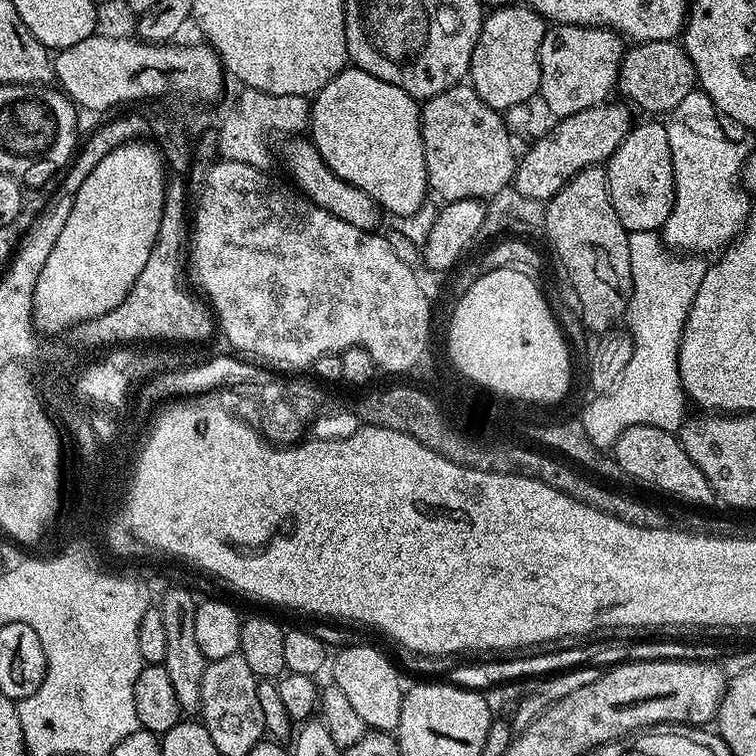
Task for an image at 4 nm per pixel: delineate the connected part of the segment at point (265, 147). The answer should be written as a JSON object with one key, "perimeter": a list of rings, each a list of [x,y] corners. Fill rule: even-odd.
{"perimeter":[[[244,88],[237,98],[234,106],[227,112],[221,126],[217,127],[217,155],[232,162],[243,162],[246,165],[267,171],[272,162],[272,142],[273,134],[290,134],[289,136],[300,134],[311,125],[312,103],[307,96],[296,94],[266,94],[265,91]]]}

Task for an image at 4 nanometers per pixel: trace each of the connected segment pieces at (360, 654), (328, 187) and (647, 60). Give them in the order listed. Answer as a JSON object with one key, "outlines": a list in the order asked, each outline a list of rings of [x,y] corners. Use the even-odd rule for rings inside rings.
{"outlines":[[[[352,644],[335,653],[330,664],[331,683],[346,694],[352,709],[362,718],[365,729],[395,733],[402,718],[405,689],[400,688],[400,672],[379,652],[368,644]],[[336,660],[336,661],[335,661]]],[[[296,138],[292,141],[294,142],[289,146],[284,160],[288,163],[293,178],[296,179],[295,187],[303,192],[312,203],[317,204],[320,208],[325,208],[328,212],[333,212],[342,222],[350,222],[350,226],[358,226],[358,230],[363,232],[373,231],[377,227],[375,224],[379,222],[380,216],[382,217],[380,205],[375,204],[370,198],[370,194],[366,194],[366,190],[338,178],[338,174],[334,174],[334,170],[330,170],[330,166],[326,166],[322,154],[318,154],[311,139]]],[[[659,40],[658,42],[636,42],[625,51],[620,64],[618,92],[629,105],[641,108],[644,112],[671,113],[672,109],[697,87],[694,62],[686,54],[683,43],[676,40]]]]}

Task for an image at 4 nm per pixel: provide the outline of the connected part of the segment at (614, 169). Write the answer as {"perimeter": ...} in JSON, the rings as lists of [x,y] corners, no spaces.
{"perimeter":[[[663,123],[639,124],[606,162],[610,202],[627,232],[659,233],[674,210],[674,162],[670,158],[668,129]]]}

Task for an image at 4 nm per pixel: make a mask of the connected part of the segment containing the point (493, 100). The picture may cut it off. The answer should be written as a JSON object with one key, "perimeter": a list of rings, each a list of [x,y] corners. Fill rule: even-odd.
{"perimeter":[[[496,8],[487,13],[468,67],[470,86],[486,106],[507,110],[524,106],[540,91],[540,47],[546,20],[533,8]]]}

